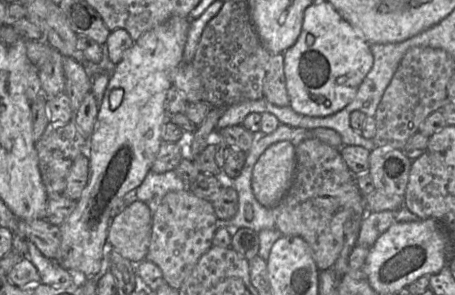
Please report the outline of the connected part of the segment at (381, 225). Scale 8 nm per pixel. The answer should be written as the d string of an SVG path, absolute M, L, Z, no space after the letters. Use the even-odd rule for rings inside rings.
M405 206L396 210L367 213L363 219L356 245L371 247L392 224L422 220Z

